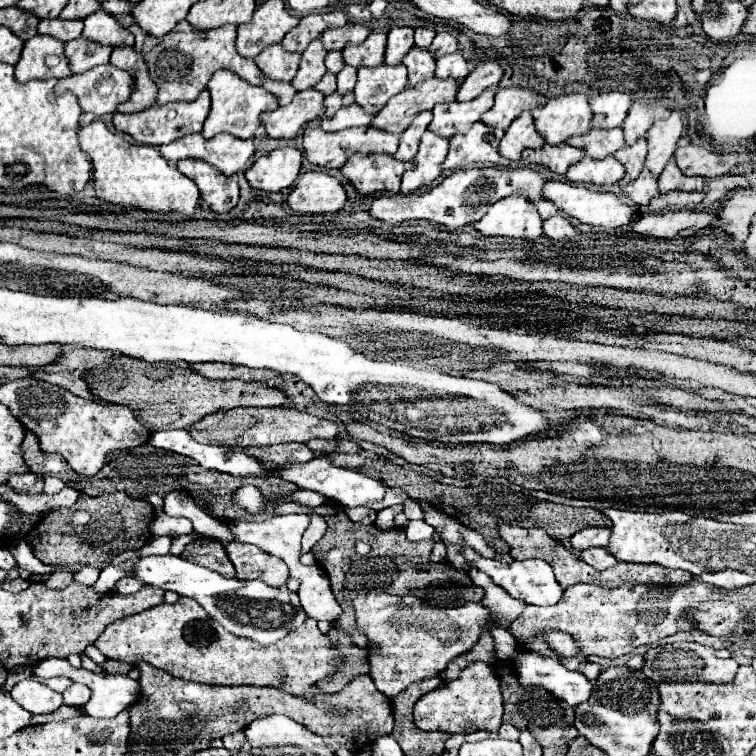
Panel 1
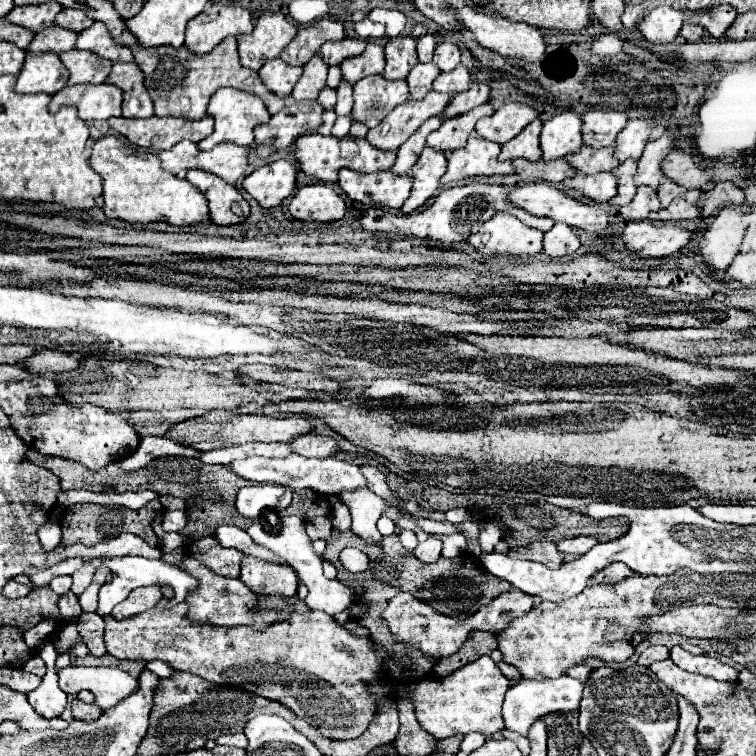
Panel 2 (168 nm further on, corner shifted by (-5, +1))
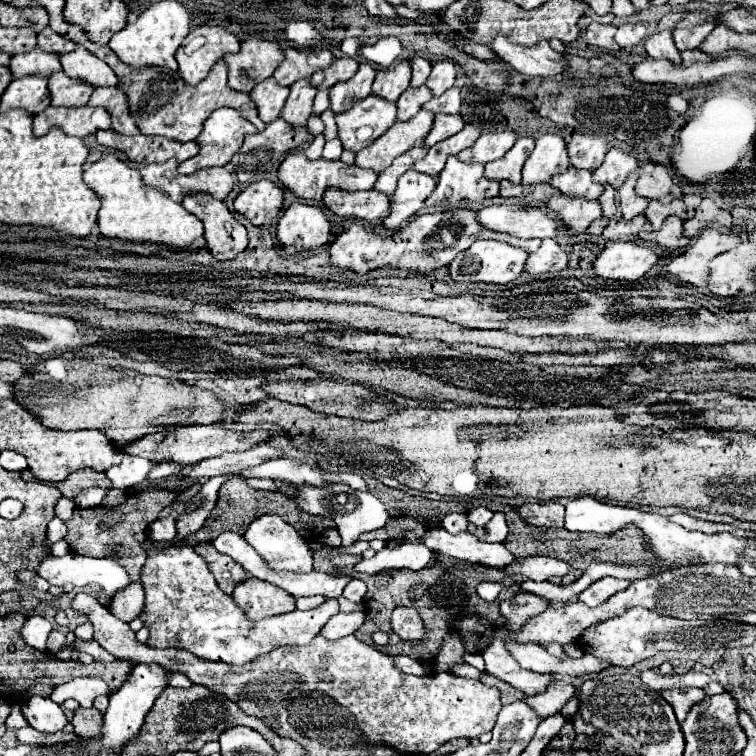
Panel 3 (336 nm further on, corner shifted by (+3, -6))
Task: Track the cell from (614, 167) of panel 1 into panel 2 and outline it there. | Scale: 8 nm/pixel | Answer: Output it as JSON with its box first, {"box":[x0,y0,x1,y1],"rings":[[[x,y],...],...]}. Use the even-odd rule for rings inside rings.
{"box":[563,172,617,202],"rings":[[[601,172],[595,176],[583,176],[583,174],[575,174],[573,178],[563,182],[565,190],[577,190],[583,196],[591,198],[593,202],[609,202],[615,194],[617,194],[617,178],[613,174]]]}

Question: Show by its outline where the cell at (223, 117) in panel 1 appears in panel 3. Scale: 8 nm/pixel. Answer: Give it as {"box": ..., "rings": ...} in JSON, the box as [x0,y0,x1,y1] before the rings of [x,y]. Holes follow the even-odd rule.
{"box":[179,107,257,175],"rings":[[[221,107],[203,123],[203,131],[197,137],[199,153],[179,165],[181,175],[189,175],[203,167],[227,165],[231,157],[241,149],[245,135],[253,135],[257,129],[239,111],[231,107]]]}

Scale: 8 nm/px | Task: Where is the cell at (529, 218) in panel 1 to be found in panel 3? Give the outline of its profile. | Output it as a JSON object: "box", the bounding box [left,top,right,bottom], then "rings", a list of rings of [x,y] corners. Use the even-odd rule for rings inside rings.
{"box":[449,239,527,285],"rings":[[[479,239],[475,241],[467,251],[461,251],[449,265],[449,273],[453,281],[485,281],[485,283],[499,283],[507,285],[515,281],[523,271],[525,271],[525,261],[527,261],[527,251],[521,247],[507,245],[503,241],[495,239]]]}

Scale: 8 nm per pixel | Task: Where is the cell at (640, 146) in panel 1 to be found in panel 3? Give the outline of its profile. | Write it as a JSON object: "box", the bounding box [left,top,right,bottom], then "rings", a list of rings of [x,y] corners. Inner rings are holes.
{"box":[599,185,621,219],"rings":[[[605,185],[603,195],[599,197],[601,207],[603,207],[603,217],[605,219],[619,219],[621,211],[619,211],[619,191],[611,185]]]}

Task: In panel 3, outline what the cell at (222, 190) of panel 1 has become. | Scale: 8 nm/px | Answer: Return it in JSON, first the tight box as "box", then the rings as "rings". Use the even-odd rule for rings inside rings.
{"box":[183,193,247,259],"rings":[[[189,193],[183,199],[183,207],[203,221],[207,249],[217,259],[233,259],[247,247],[245,227],[239,225],[223,201],[207,193]],[[225,223],[231,223],[231,233],[227,233]]]}

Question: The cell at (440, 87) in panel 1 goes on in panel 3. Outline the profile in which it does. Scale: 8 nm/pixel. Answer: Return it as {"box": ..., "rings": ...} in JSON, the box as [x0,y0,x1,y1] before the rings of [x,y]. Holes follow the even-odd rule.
{"box":[355,109,435,173],"rings":[[[421,109],[409,121],[395,121],[387,133],[383,133],[379,139],[375,139],[371,145],[357,153],[355,163],[377,173],[385,171],[397,155],[427,137],[433,127],[433,117],[435,115],[431,111]]]}

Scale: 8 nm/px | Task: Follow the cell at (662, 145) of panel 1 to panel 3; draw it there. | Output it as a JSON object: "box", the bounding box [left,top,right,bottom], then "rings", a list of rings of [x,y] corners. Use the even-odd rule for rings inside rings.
{"box":[619,169,649,219],"rings":[[[635,169],[633,173],[629,173],[625,183],[619,187],[623,219],[633,219],[635,215],[639,215],[639,213],[643,213],[647,209],[649,199],[645,199],[641,195],[635,195],[635,183],[639,179],[639,173],[641,173],[641,169]]]}

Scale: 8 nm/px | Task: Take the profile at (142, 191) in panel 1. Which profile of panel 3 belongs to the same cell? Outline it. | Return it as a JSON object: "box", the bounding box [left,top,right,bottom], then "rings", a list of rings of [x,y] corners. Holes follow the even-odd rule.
{"box":[83,153,203,249],"rings":[[[113,153],[103,155],[99,161],[91,163],[83,171],[83,181],[97,193],[101,199],[101,209],[97,225],[101,235],[119,237],[127,241],[151,241],[175,245],[177,249],[189,249],[189,245],[203,235],[203,223],[191,215],[181,203],[175,203],[157,187],[143,183],[141,173],[129,167],[125,161],[117,159]]]}

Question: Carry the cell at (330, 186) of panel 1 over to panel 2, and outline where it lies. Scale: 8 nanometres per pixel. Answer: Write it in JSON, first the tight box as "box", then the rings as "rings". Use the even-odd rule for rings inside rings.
{"box":[289,184,345,222],"rings":[[[311,184],[295,192],[289,214],[303,222],[333,222],[345,216],[345,202],[331,184]]]}

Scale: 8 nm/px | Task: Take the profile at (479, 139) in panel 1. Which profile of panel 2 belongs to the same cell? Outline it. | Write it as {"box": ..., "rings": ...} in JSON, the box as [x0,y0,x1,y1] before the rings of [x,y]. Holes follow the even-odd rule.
{"box":[441,134,513,184],"rings":[[[477,134],[469,136],[467,146],[453,150],[447,160],[447,172],[441,178],[441,184],[449,184],[455,180],[463,180],[467,176],[507,176],[513,174],[511,162],[499,162],[497,156],[501,146],[497,142],[489,142],[479,138]]]}

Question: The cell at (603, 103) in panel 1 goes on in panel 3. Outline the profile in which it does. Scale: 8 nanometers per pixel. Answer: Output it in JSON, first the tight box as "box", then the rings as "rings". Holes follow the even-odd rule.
{"box":[569,133,609,169],"rings":[[[573,133],[569,145],[569,159],[571,165],[577,169],[597,169],[605,153],[609,151],[609,141],[603,135],[583,135],[583,133]]]}

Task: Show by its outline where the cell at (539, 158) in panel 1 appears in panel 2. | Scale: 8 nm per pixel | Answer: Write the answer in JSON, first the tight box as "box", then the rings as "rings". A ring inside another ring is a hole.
{"box":[513,158,575,184],"rings":[[[557,158],[553,162],[515,160],[513,168],[523,182],[531,182],[531,184],[533,182],[563,182],[565,178],[575,176],[575,170],[567,164],[565,158]]]}

